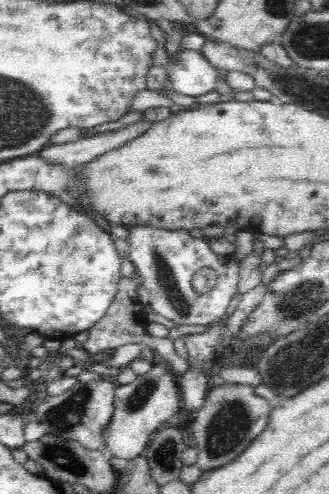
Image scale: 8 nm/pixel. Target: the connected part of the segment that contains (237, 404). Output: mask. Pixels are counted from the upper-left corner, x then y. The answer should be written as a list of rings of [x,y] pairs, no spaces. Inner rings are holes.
[[[250,384],[211,385],[202,409],[196,414],[192,424],[192,436],[196,441],[197,461],[195,465],[204,471],[214,471],[234,460],[267,427],[268,419],[274,410],[274,403],[260,398]]]

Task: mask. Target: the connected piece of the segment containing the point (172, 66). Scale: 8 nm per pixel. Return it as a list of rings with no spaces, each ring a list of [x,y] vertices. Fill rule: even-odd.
[[[180,47],[176,60],[164,64],[173,90],[184,96],[202,96],[216,88],[216,68],[201,51]]]

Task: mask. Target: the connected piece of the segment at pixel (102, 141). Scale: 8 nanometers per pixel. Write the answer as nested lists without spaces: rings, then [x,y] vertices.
[[[141,119],[115,131],[92,135],[91,137],[82,136],[80,139],[68,141],[61,145],[48,145],[43,147],[44,150],[38,155],[48,159],[48,162],[62,163],[65,167],[76,169],[76,166],[84,166],[84,164],[100,158],[104,152],[122,148],[124,144],[142,136],[150,126],[150,121]]]

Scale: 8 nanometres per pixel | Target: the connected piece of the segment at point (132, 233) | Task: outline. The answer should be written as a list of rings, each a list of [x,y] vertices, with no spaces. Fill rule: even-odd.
[[[152,226],[128,228],[129,259],[148,290],[149,305],[154,312],[177,325],[207,325],[224,316],[230,300],[237,292],[239,266],[235,253],[218,256],[204,236],[195,238],[186,229],[158,230]],[[200,269],[212,269],[217,281],[208,292],[198,293],[192,287],[193,276]]]

